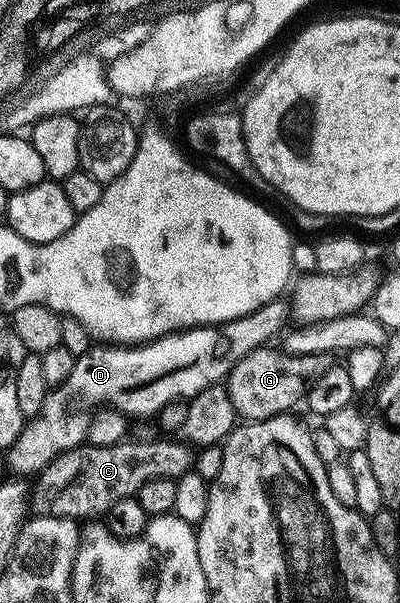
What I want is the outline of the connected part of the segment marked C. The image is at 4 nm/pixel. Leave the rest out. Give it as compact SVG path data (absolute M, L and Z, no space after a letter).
M132 439L120 441L118 445L90 445L82 443L77 445L71 451L60 453L58 457L51 463L52 468L49 469L40 484L36 484L30 488L27 493L27 509L32 516L35 517L71 517L74 519L83 519L87 513L89 515L101 515L112 507L117 500L125 497L125 489L131 477L131 459L139 457L149 457L153 461L153 439L145 439L142 445L136 445Z

